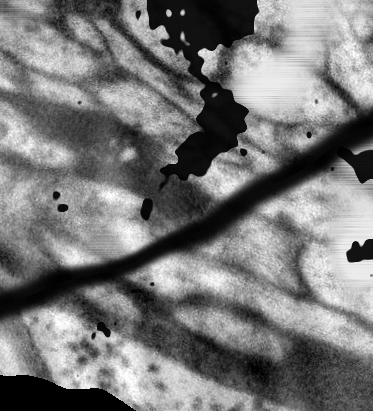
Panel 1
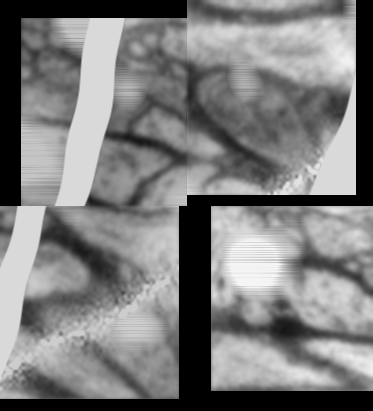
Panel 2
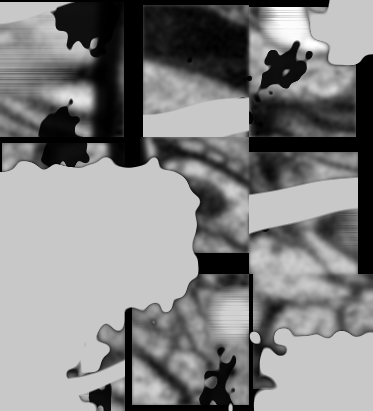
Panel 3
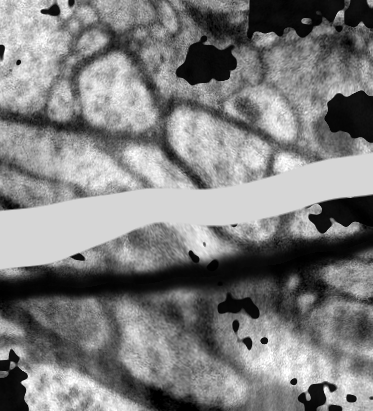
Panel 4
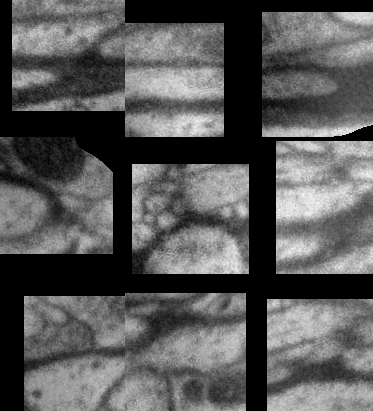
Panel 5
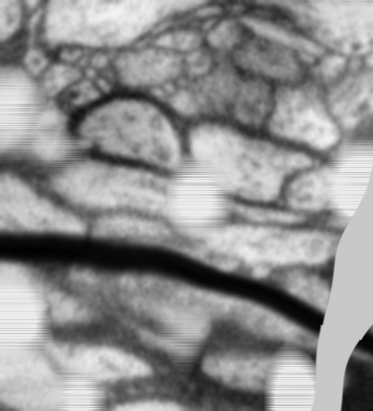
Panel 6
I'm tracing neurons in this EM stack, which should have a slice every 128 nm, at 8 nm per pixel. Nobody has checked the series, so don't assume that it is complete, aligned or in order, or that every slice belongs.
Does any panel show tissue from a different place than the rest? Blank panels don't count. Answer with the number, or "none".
none

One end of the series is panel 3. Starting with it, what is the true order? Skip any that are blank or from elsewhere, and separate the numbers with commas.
3, 1, 5, 6, 2, 4

